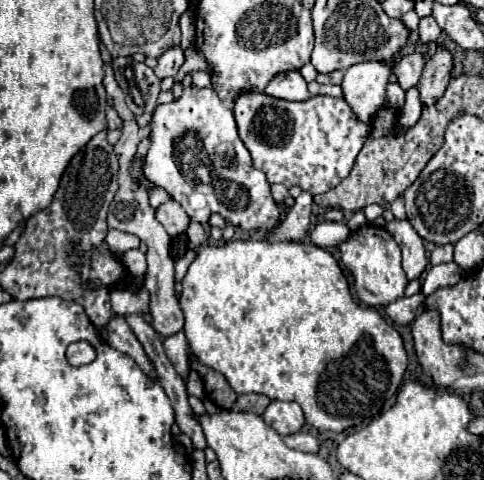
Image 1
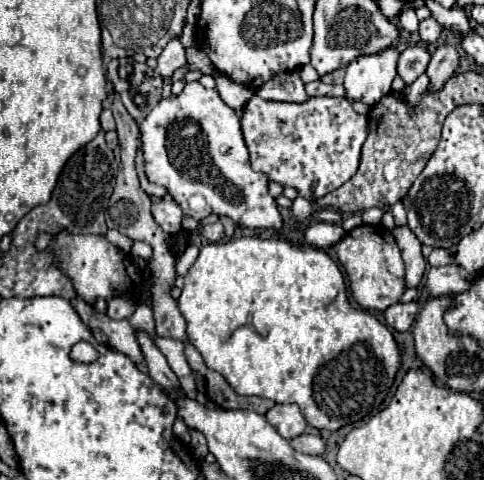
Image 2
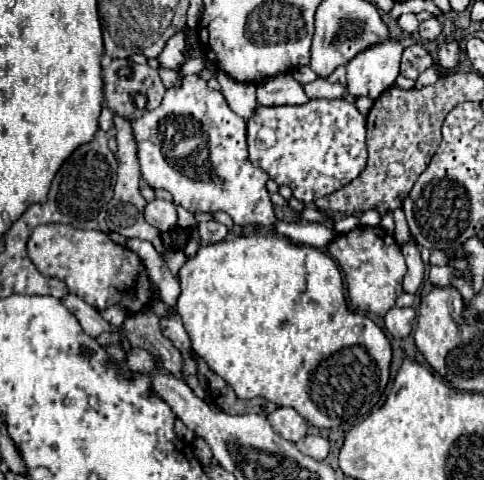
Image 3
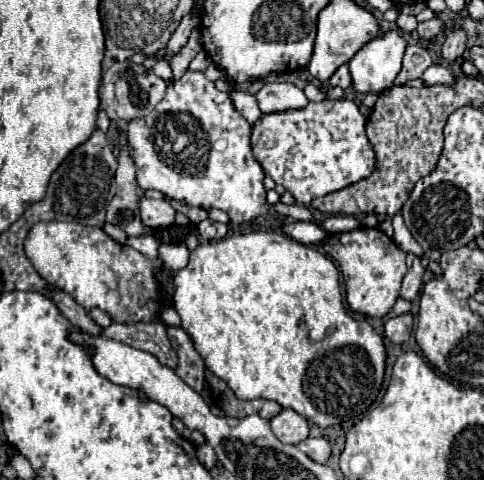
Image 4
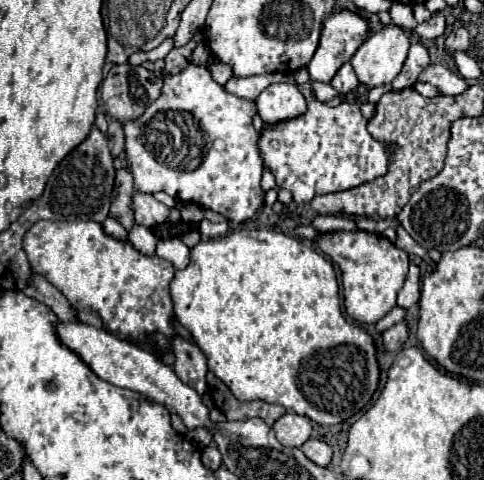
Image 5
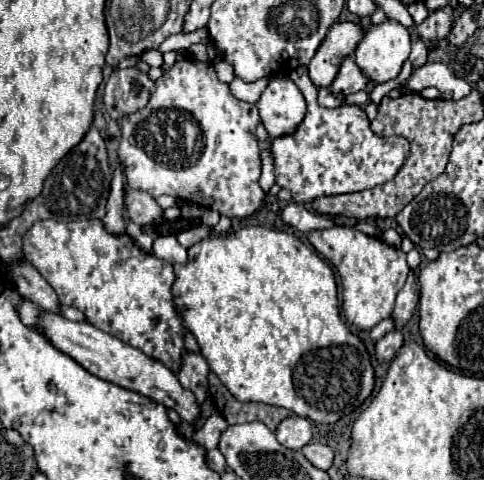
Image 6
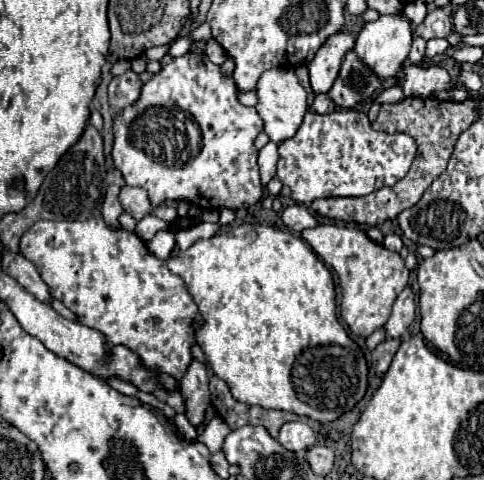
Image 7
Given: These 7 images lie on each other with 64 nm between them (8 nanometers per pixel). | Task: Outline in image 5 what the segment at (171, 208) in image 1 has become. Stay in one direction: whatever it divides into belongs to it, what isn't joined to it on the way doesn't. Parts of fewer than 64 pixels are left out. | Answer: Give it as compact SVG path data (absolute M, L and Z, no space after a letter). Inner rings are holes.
M136 192L134 194L134 218L136 218L136 224L142 224L142 226L156 226L156 224L162 224L168 220L170 216L170 208L164 206L162 202L154 200L152 194L142 194L142 192Z

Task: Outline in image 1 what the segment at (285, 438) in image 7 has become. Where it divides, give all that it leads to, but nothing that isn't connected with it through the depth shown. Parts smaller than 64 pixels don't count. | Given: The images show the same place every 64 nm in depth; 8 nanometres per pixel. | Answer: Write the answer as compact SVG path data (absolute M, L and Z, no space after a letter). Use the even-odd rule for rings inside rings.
M272 400L262 414L264 422L272 426L280 436L296 434L304 426L304 414L302 408L296 402L282 402L282 400Z

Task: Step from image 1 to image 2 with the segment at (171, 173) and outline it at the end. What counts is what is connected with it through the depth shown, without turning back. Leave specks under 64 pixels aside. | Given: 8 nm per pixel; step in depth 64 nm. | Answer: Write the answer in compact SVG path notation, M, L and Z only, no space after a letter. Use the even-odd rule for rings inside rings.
M188 82L180 96L160 100L144 118L140 140L148 180L164 186L186 216L204 220L210 214L218 214L232 218L242 228L281 230L282 216L276 200L268 194L268 178L250 168L240 118L222 102L218 90L206 90L200 82ZM196 194L206 200L206 206L190 204L190 198L196 200Z

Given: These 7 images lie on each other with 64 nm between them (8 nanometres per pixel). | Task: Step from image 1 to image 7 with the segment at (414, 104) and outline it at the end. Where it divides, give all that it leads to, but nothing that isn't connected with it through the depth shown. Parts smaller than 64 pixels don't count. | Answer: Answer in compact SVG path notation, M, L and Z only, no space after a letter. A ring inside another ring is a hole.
M430 64L430 66L410 66L410 68L402 68L406 72L406 80L404 80L404 96L418 96L418 98L426 98L430 96L434 90L446 90L450 94L452 100L462 102L468 98L468 90L460 84L452 84L452 78L448 74L446 68L442 68L440 64Z

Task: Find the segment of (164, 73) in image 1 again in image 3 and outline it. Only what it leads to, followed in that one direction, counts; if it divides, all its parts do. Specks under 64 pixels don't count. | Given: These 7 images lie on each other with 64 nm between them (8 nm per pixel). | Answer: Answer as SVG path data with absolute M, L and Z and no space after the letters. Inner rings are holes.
M184 30L178 32L176 36L172 36L168 40L168 44L164 46L162 54L158 56L158 62L162 68L168 68L168 70L180 70L180 66L188 60L186 56L186 44L184 44Z

